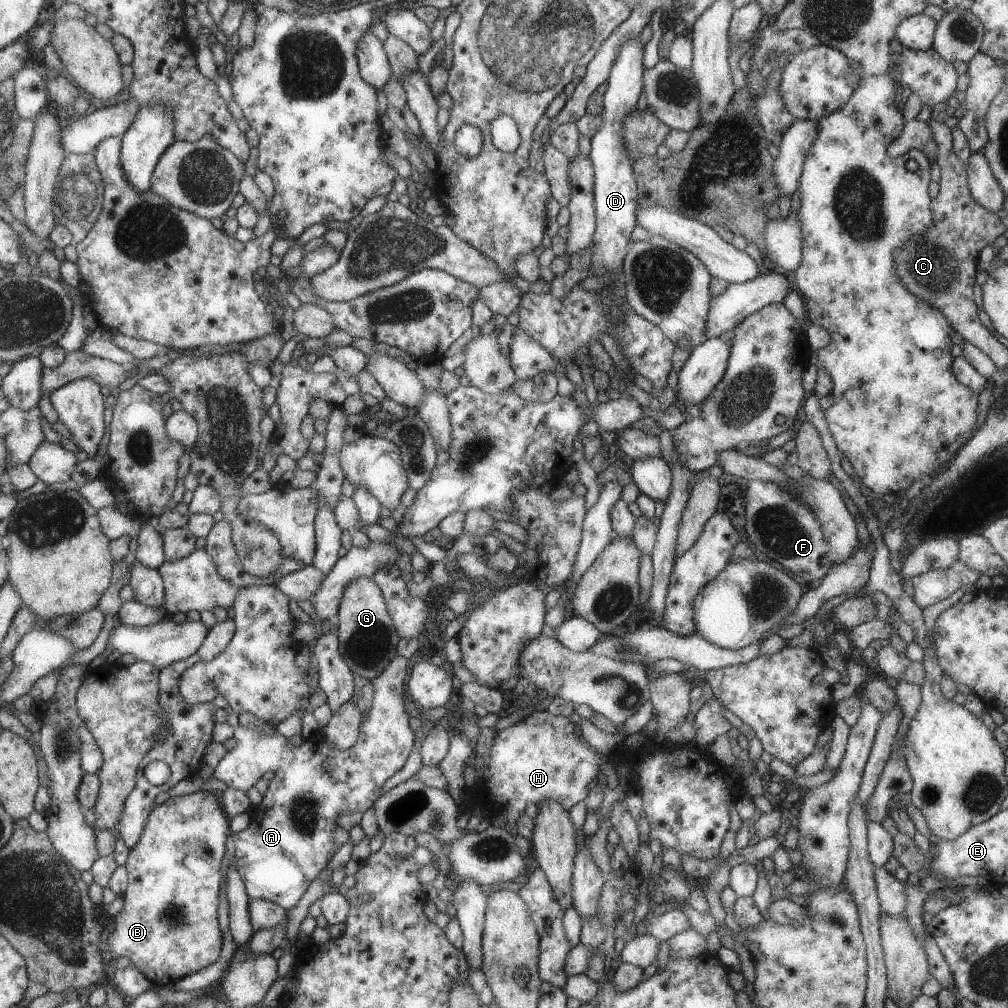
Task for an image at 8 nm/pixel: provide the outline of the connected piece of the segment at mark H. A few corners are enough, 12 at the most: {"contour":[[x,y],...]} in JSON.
{"contour":[[547,709],[475,757],[466,806],[519,834],[528,803],[569,812],[600,754]]}

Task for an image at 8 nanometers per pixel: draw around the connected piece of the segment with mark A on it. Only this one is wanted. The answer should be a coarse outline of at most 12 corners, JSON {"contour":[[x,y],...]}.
{"contour":[[413,661],[371,683],[358,741],[233,728],[229,788],[274,778],[232,833],[252,900],[290,911],[406,764]]}

